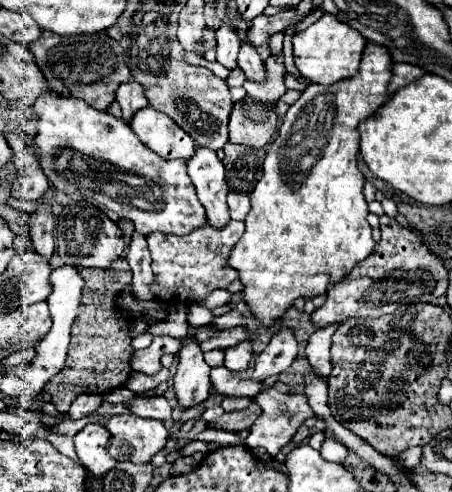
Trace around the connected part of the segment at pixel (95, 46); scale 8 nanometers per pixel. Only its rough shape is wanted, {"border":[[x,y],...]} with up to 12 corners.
{"border":[[106,32],[30,46],[48,86],[96,110],[130,78]]}

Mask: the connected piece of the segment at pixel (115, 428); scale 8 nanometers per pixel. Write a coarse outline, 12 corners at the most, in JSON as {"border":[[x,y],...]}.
{"border":[[114,416],[108,452],[148,464],[168,442],[164,422]]}

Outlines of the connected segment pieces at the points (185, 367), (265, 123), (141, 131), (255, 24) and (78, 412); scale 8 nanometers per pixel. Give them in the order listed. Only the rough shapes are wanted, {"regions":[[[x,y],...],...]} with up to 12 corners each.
{"regions":[[[186,336],[174,396],[192,408],[212,394],[210,366]],[[258,98],[230,114],[230,142],[264,148],[278,116]],[[140,108],[128,122],[146,148],[172,160],[196,152],[166,114]],[[296,10],[260,16],[252,20],[248,40],[260,46],[290,24],[302,22]],[[80,394],[68,410],[72,420],[90,416],[100,396]]]}

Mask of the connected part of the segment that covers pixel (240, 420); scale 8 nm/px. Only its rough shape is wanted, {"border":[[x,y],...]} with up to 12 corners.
{"border":[[252,402],[246,410],[226,412],[208,428],[242,432],[260,416]]}

